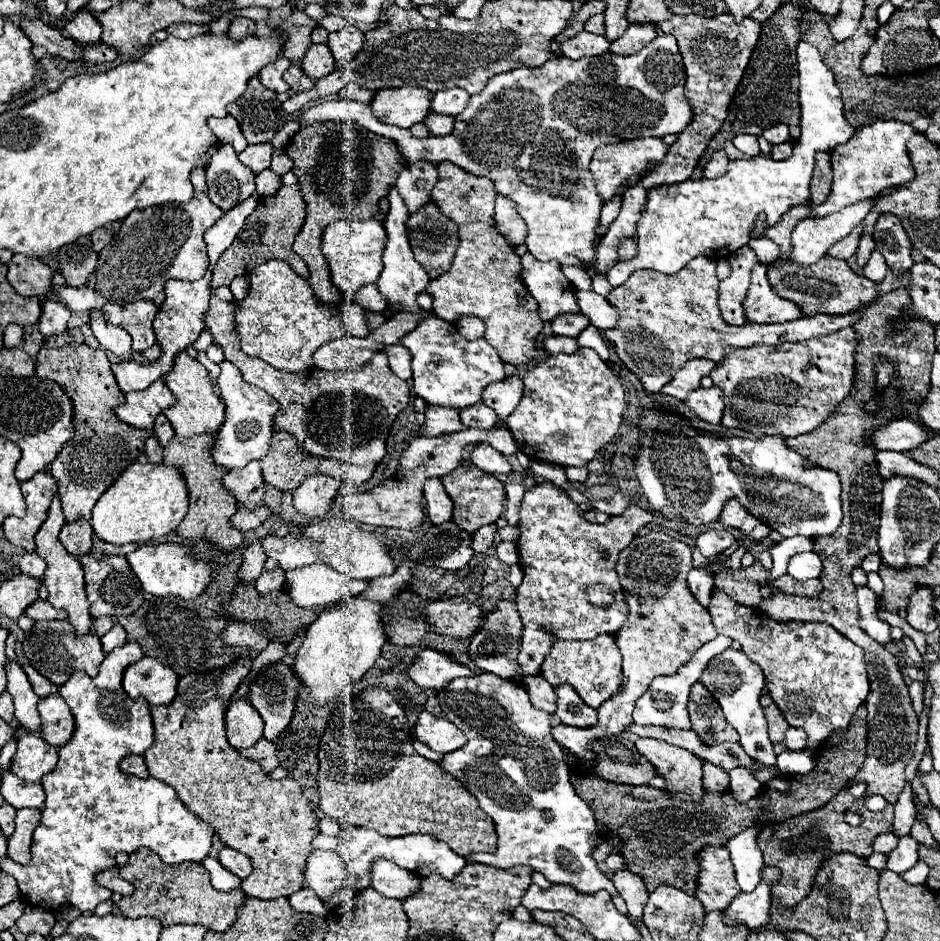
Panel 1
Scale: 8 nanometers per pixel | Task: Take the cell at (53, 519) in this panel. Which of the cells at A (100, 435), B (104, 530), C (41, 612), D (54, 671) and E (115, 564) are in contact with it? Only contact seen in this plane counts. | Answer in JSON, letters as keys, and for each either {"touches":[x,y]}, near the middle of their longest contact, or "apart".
{"A":{"touches":[61,529]},"B":"apart","C":{"touches":[58,608]},"D":{"touches":[74,632]},"E":{"touches":[84,588]}}

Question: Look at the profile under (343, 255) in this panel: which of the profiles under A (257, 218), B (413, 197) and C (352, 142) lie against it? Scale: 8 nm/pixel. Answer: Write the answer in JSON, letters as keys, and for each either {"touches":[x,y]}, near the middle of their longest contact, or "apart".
{"A":"apart","B":"apart","C":{"touches":[323,254]}}

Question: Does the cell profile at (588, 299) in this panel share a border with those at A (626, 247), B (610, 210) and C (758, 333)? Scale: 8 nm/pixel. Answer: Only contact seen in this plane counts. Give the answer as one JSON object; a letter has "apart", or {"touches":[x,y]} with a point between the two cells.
{"A":"apart","B":"apart","C":{"touches":[616,314]}}

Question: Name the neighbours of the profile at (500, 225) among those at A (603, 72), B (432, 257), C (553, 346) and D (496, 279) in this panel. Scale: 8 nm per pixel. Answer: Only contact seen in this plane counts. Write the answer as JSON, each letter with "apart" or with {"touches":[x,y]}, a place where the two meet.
{"A":{"touches":[517,213]},"B":"apart","C":"apart","D":{"touches":[495,229]}}

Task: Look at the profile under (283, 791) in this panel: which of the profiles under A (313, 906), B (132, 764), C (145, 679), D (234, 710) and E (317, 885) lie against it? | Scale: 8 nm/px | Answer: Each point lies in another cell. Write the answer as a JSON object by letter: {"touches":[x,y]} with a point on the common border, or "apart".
{"A":{"touches":[295,892]},"B":{"touches":[146,764]},"C":{"touches":[173,697]},"D":{"touches":[225,726]},"E":{"touches":[303,867]}}

